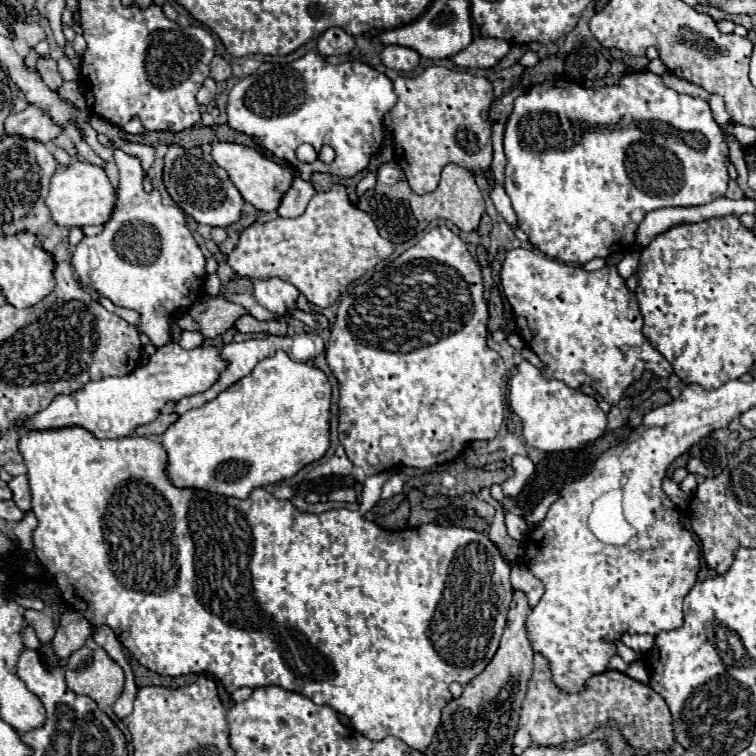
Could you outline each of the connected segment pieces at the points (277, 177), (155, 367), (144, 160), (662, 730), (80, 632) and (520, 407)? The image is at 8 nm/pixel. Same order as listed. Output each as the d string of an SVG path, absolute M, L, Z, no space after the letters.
M213 143L211 155L213 155L215 163L229 173L229 179L241 191L243 199L247 203L255 205L259 211L275 213L277 207L281 205L283 195L289 191L289 187L295 179L295 175L289 167L279 165L279 163L263 157L257 149L251 149L251 147L243 147L237 143Z
M171 341L159 347L145 367L135 369L125 377L105 377L101 381L87 383L83 389L69 395L57 395L45 409L19 419L15 425L25 431L83 427L97 439L127 437L133 435L135 427L151 423L161 413L165 403L177 403L183 397L207 391L227 369L227 365L229 363L213 345L201 345L187 351L181 349L179 343Z
M111 143L111 147L113 147L113 149L123 149L123 153L133 155L133 157L137 157L137 159L141 161L143 175L145 175L145 179L143 179L143 187L145 187L147 191L151 191L151 183L149 183L149 179L147 179L147 171L149 171L149 167L153 165L155 149L149 147L149 145L139 145L139 143L125 143L125 145L121 145L121 147L117 147L117 145Z
M535 655L535 669L529 681L527 695L521 705L519 725L529 731L531 739L537 745L561 745L565 741L581 739L601 723L615 719L621 735L633 745L633 749L643 751L665 751L673 745L673 717L665 699L655 693L649 685L631 679L625 673L607 669L601 675L595 675L587 683L587 691L569 695L557 691L549 679L549 667L543 655Z
M65 613L53 637L53 651L59 659L67 659L73 651L81 649L85 639L91 635L89 623L79 613Z
M519 363L509 381L509 405L523 423L523 437L531 447L541 451L575 451L589 447L604 435L607 415L599 409L597 401L589 395L565 387L555 379L545 379L531 363Z

